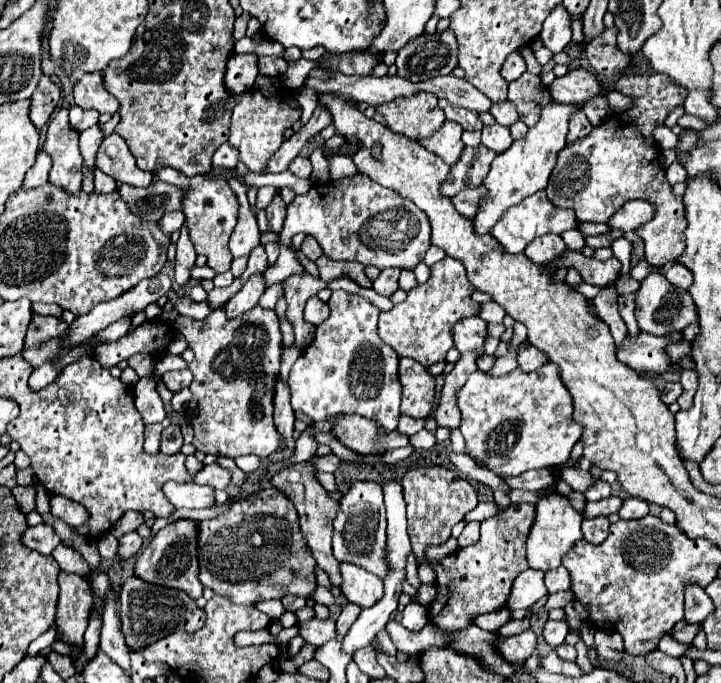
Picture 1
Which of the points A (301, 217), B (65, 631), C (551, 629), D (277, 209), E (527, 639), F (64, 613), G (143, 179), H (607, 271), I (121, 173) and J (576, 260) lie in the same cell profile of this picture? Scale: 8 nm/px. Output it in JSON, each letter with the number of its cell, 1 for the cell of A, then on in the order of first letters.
{"A":1,"B":2,"C":3,"D":4,"E":5,"F":2,"G":6,"H":7,"I":6,"J":7}

